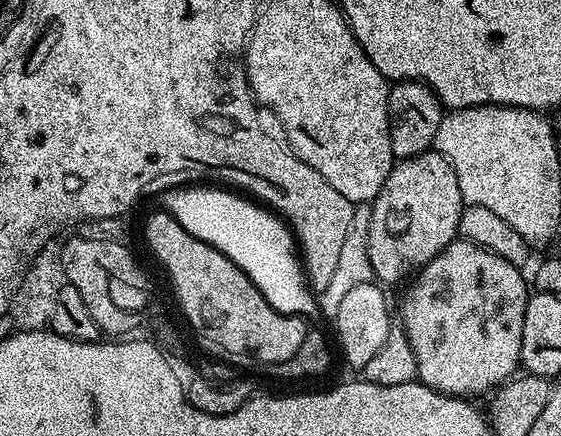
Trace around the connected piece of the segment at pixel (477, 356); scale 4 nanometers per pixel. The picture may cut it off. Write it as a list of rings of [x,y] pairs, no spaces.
[[[458,238],[450,242],[435,258],[431,258],[431,262],[424,264],[416,275],[408,281],[408,284],[410,283],[409,289],[401,296],[401,320],[405,323],[403,331],[411,342],[411,350],[415,354],[417,380],[420,383],[426,384],[431,390],[442,392],[448,396],[477,398],[480,392],[492,393],[494,389],[504,384],[506,380],[510,379],[518,371],[521,362],[521,347],[523,346],[523,314],[531,295],[526,273],[524,276],[521,271],[522,269],[518,265],[507,262],[507,258],[499,258],[499,254],[495,254],[475,242]]]

